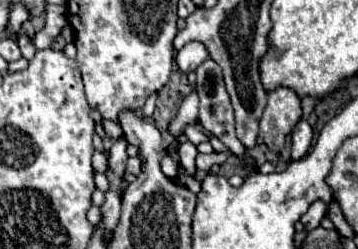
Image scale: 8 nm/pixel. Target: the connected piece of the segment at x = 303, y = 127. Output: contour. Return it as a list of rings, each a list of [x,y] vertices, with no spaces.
[[[299,121],[293,129],[293,147],[291,147],[291,159],[293,161],[299,161],[309,153],[311,139],[313,139],[311,125],[307,121]]]

